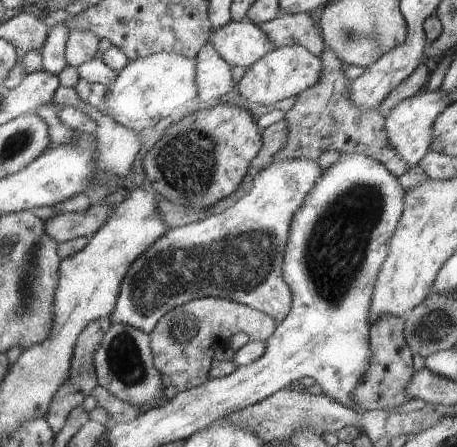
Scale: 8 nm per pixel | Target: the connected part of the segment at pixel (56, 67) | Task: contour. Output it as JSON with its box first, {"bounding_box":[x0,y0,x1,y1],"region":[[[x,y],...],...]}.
{"bounding_box":[43,22,70,76],"region":[[[60,22],[50,28],[50,36],[43,49],[44,68],[54,76],[59,76],[70,65],[67,50],[70,40],[70,27],[66,22]]]}

